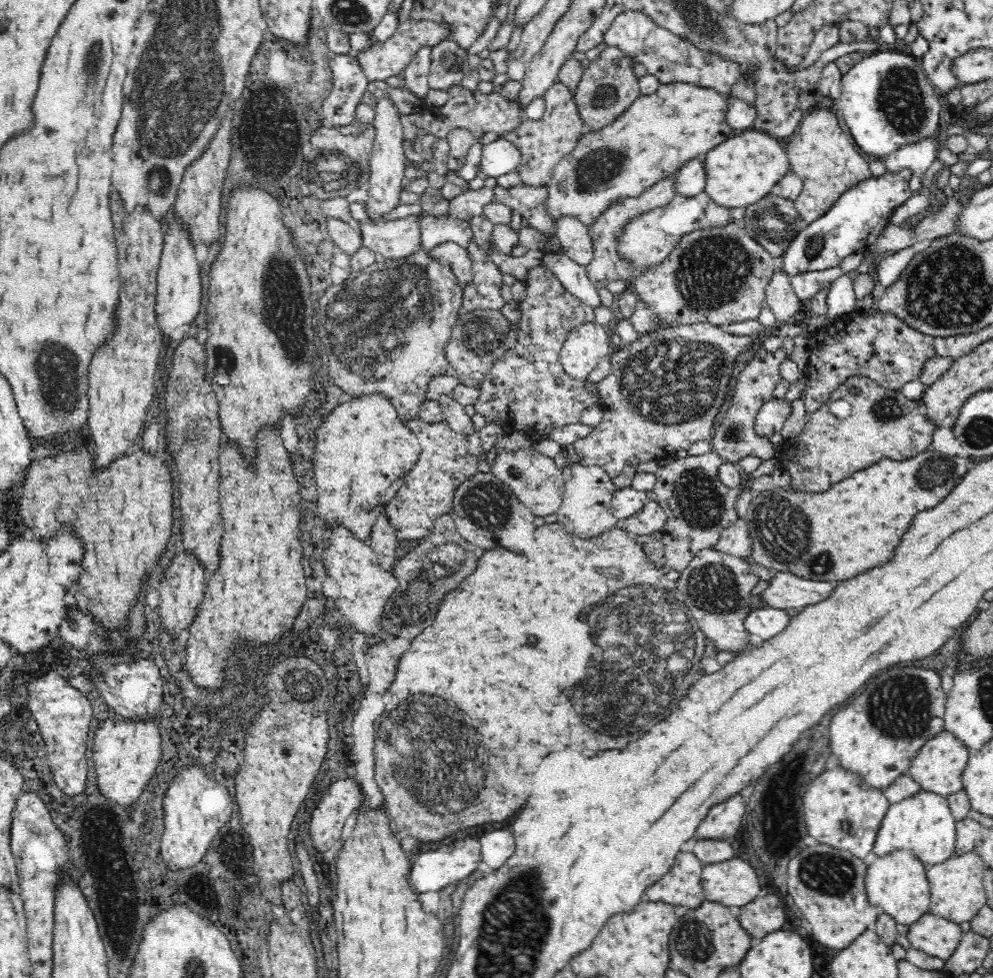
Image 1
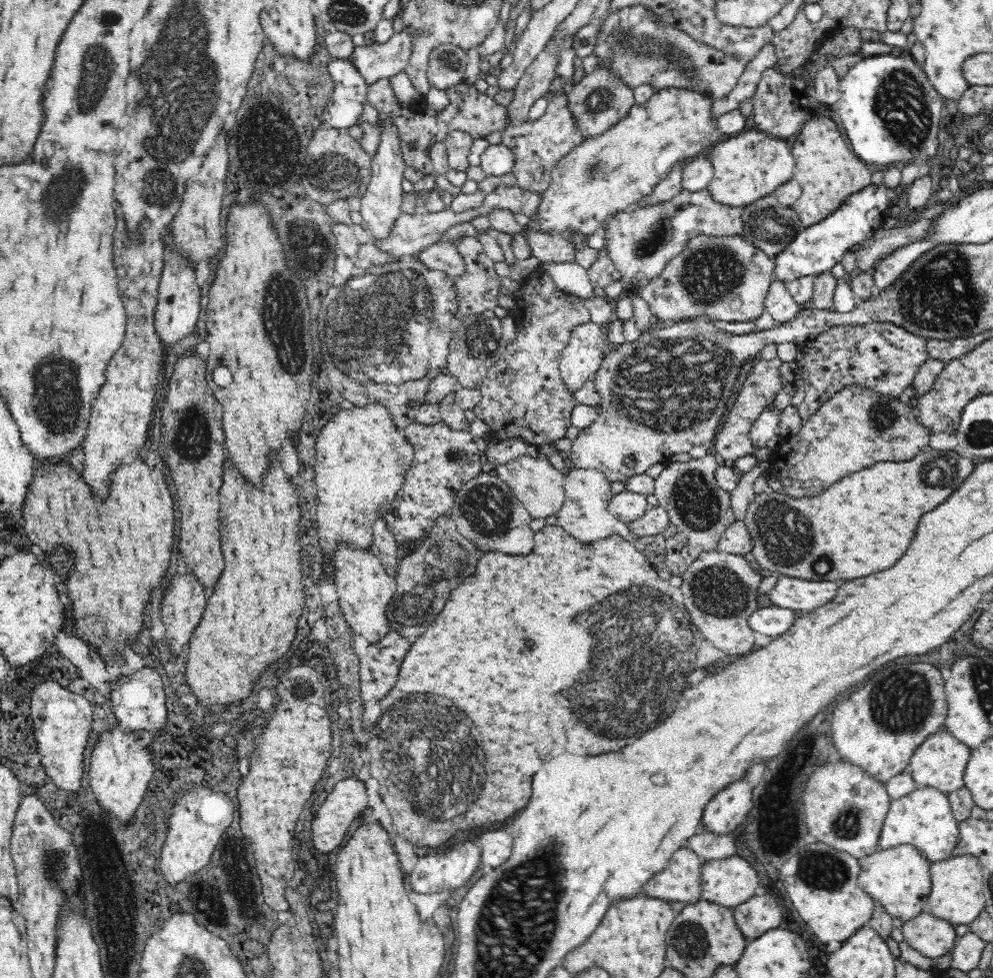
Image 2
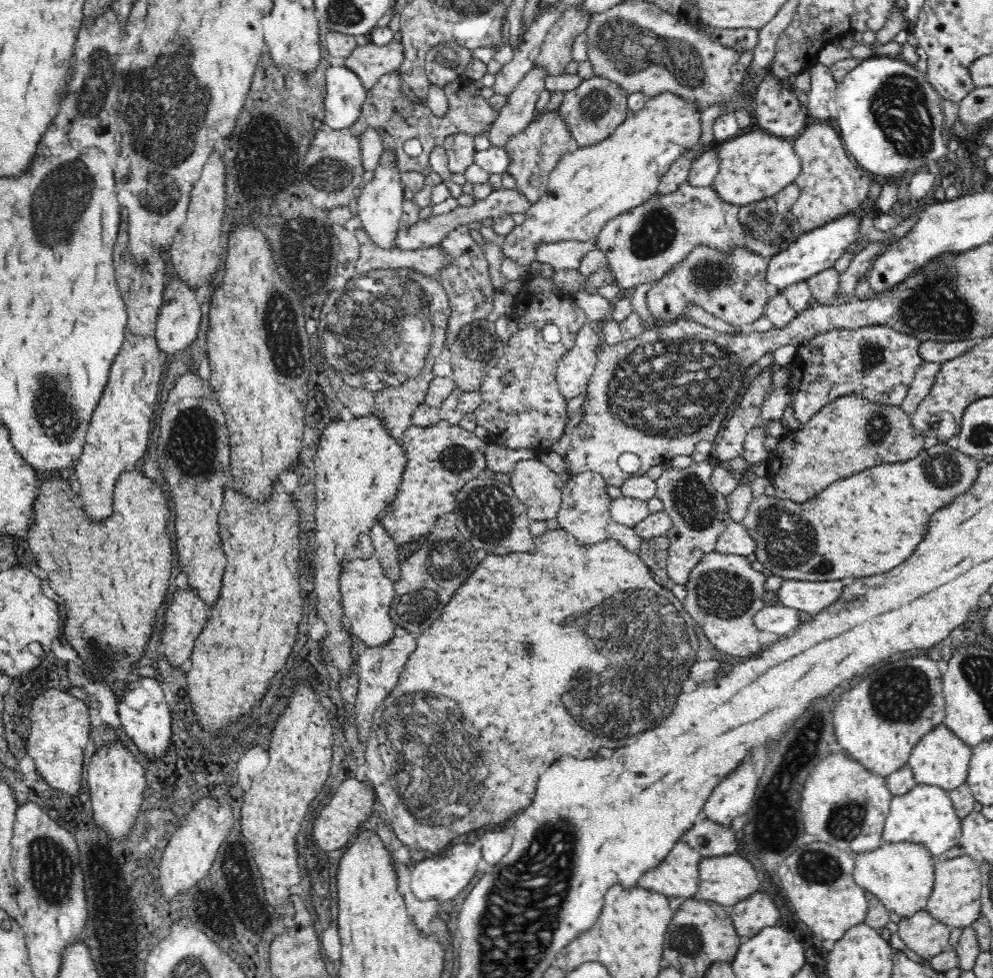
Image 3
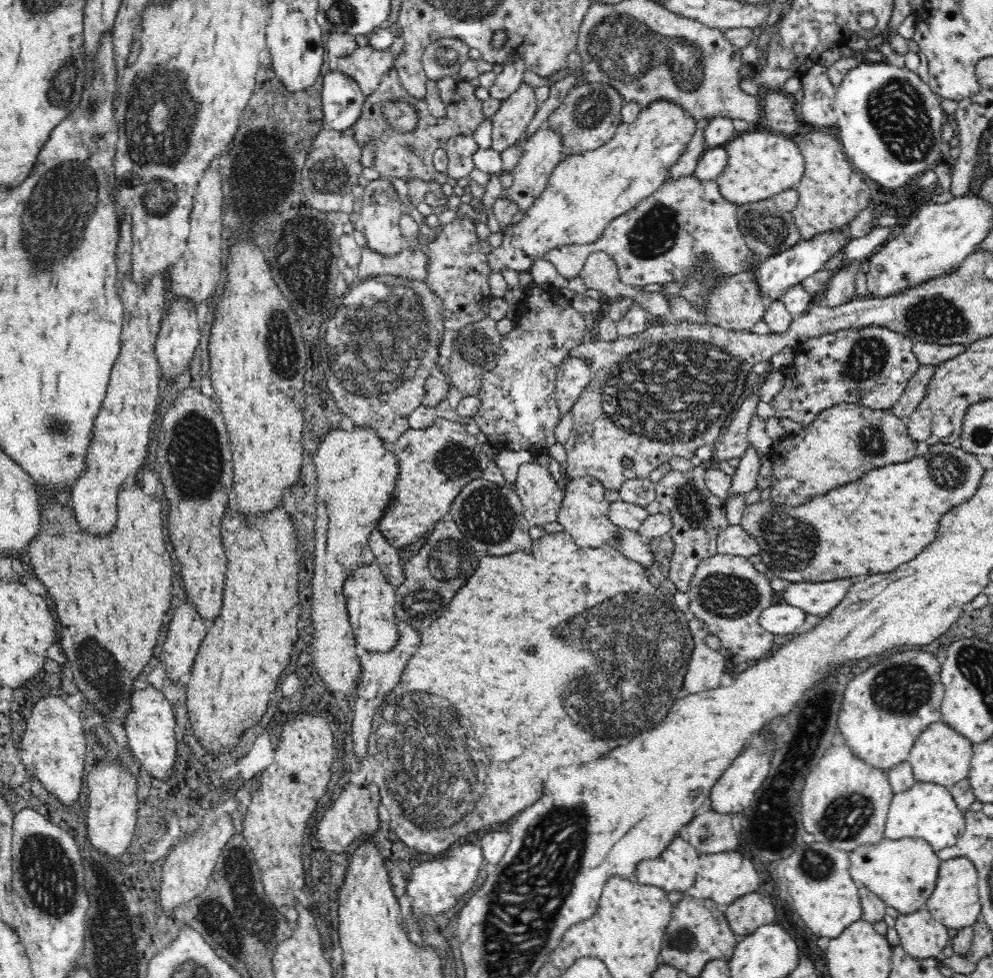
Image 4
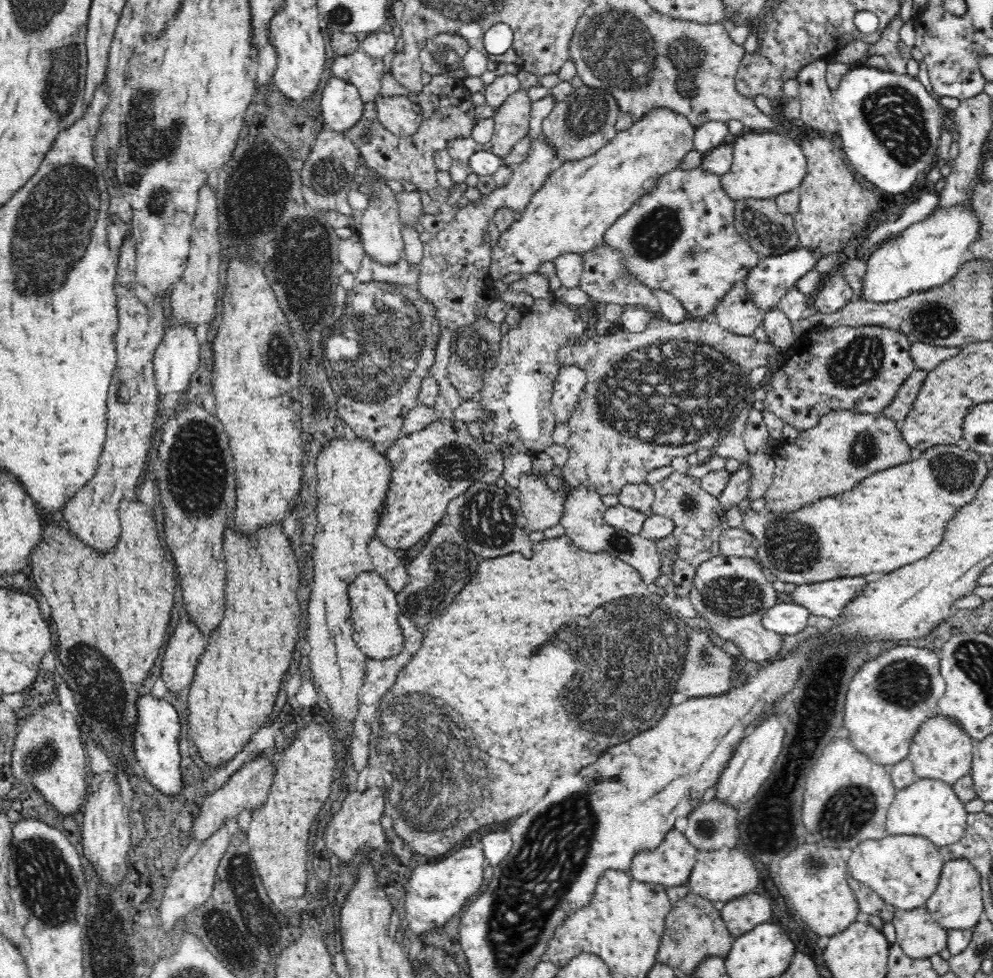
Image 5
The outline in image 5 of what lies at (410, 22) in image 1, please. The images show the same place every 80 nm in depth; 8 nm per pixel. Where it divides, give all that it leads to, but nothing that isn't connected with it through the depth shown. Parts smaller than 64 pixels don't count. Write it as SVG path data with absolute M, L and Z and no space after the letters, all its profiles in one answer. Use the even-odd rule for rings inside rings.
M356 50L343 57L335 57L332 62L332 75L351 82L360 93L362 101L376 99L384 74L384 57L376 58L364 50Z

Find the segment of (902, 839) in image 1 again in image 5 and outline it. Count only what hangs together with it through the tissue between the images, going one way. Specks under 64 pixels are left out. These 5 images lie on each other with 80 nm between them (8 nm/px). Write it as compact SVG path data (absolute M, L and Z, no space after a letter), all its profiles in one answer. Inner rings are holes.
M917 779L912 786L896 792L888 807L885 831L890 837L916 836L928 839L942 849L964 838L967 812L951 785L939 780Z

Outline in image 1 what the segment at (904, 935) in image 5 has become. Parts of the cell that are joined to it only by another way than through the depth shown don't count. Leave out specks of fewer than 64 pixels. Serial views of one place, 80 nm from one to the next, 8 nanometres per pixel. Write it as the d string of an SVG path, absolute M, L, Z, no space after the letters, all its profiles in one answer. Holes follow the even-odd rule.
M930 912L908 926L906 935L914 949L946 961L956 952L963 934L960 923Z

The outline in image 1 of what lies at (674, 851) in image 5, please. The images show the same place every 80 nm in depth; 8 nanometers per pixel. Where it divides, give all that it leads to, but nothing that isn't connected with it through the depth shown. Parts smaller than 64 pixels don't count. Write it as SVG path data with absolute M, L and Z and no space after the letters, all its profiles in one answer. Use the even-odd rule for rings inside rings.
M686 847L676 856L670 872L644 892L643 900L689 909L700 908L706 901L702 872L700 859Z

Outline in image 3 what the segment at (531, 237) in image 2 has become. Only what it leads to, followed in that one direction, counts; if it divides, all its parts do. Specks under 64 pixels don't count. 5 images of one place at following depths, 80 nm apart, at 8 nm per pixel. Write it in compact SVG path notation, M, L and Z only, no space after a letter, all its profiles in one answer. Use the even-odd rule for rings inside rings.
M682 182L676 192L666 196L655 194L644 205L608 220L595 242L538 242L535 259L542 264L550 264L556 270L579 268L581 258L588 251L598 250L608 258L618 285L630 288L652 284L670 272L672 266L678 264L696 244L707 244L719 250L730 250L732 246L744 248L740 210L741 207L720 201L711 186L694 188Z

